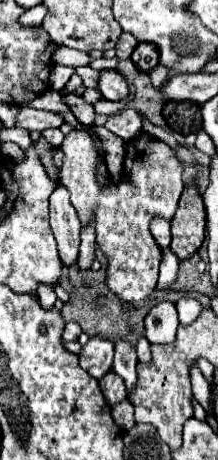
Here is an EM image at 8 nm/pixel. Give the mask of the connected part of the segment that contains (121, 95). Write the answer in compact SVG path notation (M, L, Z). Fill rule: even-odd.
M102 70L100 72L98 90L102 92L102 96L106 100L112 100L112 102L118 102L118 100L124 100L130 96L126 80L116 70Z

